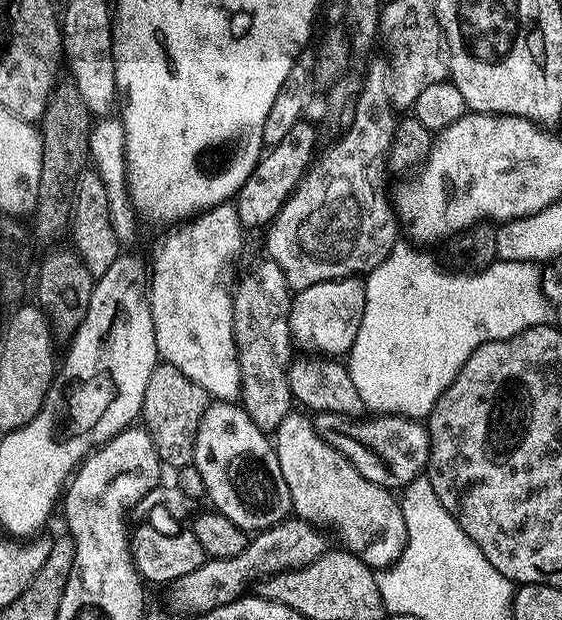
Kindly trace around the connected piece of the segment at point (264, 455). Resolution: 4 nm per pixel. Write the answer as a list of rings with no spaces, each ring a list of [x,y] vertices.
[[[219,400],[207,404],[196,431],[192,463],[204,479],[206,497],[214,504],[211,506],[232,519],[236,527],[261,531],[291,516],[288,483],[284,483],[273,440],[252,423],[241,404]]]

